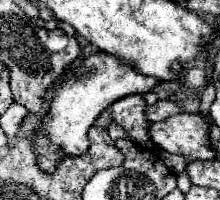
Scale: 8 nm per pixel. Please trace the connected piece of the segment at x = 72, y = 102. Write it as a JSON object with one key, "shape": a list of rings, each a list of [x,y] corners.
{"shape":[[[100,52],[100,54],[84,58],[84,62],[76,70],[76,74],[72,78],[68,78],[56,90],[50,112],[44,118],[44,122],[40,124],[40,128],[44,128],[44,134],[46,134],[46,138],[38,138],[36,144],[34,144],[36,152],[40,154],[40,168],[46,170],[46,172],[54,172],[56,162],[60,158],[60,154],[58,154],[60,148],[62,148],[64,154],[76,156],[74,152],[80,152],[78,148],[80,148],[80,142],[82,142],[82,152],[86,152],[88,150],[88,128],[100,116],[102,110],[106,110],[112,102],[120,100],[122,96],[146,94],[156,84],[158,84],[156,78],[144,76],[130,66],[126,68],[124,64],[120,64],[118,58],[114,58],[110,54]]]}

